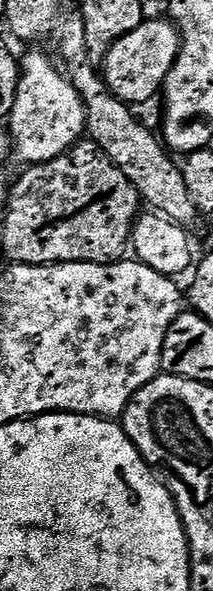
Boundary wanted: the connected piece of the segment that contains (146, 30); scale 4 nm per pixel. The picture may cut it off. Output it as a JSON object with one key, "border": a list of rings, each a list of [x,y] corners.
{"border":[[[145,19],[130,34],[107,47],[109,50],[104,56],[104,64],[100,66],[102,79],[113,96],[129,106],[142,104],[163,89],[164,80],[180,53],[179,31],[169,19],[163,19]]]}

